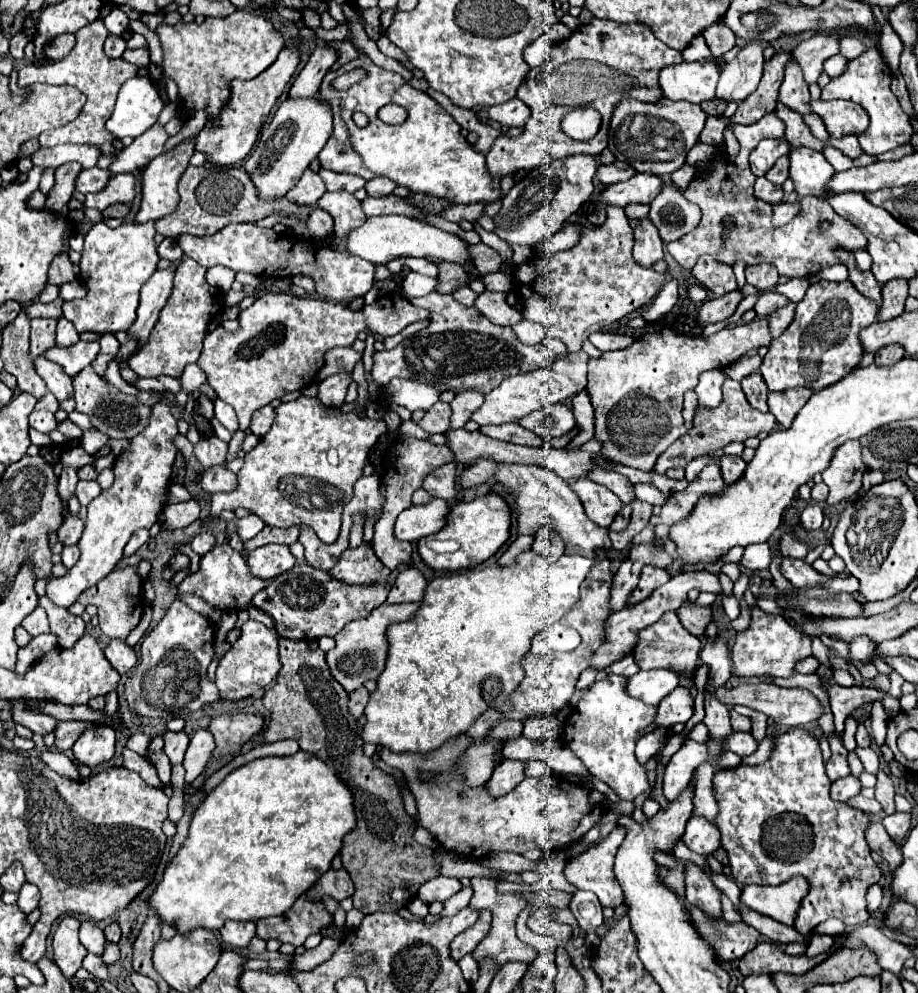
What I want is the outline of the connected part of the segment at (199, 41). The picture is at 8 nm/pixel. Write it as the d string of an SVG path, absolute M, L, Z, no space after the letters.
M238 9L224 19L206 17L200 25L194 21L166 25L162 21L156 33L164 49L164 75L178 85L186 117L192 117L194 109L204 105L208 117L218 117L230 93L228 83L236 77L254 79L276 61L280 49L284 47L284 39L280 31L274 29L272 21L264 19L264 15L250 13L248 9Z

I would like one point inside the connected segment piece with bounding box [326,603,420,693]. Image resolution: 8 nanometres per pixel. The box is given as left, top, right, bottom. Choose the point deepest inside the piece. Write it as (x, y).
(360, 649)

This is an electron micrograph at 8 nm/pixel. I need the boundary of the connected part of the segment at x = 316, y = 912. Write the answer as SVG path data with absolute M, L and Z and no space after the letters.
M302 895L284 915L278 917L264 917L258 921L258 937L268 939L280 939L282 943L292 945L304 945L304 941L320 933L322 927L328 927L332 923L332 915L322 903L308 903L308 899Z

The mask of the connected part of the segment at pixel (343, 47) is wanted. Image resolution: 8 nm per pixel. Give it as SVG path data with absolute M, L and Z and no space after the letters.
M342 41L342 43L336 43L336 45L340 45L340 63L342 65L348 63L348 61L352 61L352 59L356 59L360 55L358 49L350 41Z

